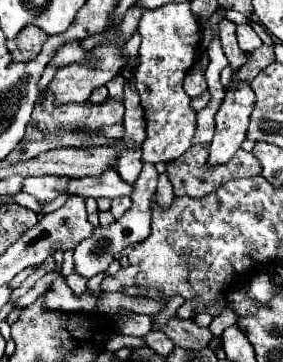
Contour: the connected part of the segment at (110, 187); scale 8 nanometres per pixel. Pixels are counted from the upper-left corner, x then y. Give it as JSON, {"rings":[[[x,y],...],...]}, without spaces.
{"rings":[[[116,170],[106,172],[102,176],[84,176],[82,180],[72,178],[70,182],[70,194],[80,194],[84,198],[120,198],[120,196],[132,196],[134,186],[124,182]]]}

